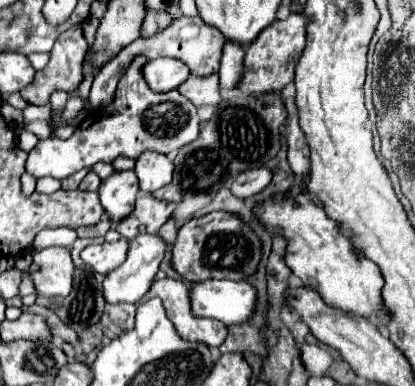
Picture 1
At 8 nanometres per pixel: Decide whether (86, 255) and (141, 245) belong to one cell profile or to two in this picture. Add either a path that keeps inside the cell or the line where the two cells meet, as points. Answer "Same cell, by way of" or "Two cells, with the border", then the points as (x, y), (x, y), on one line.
Two cells, with the border (106, 275), (122, 265), (128, 253), (129, 241)

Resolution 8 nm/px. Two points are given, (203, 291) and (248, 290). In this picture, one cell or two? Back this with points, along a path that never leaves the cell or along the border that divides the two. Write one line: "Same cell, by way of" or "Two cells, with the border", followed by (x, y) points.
Same cell, by way of (244, 300)

